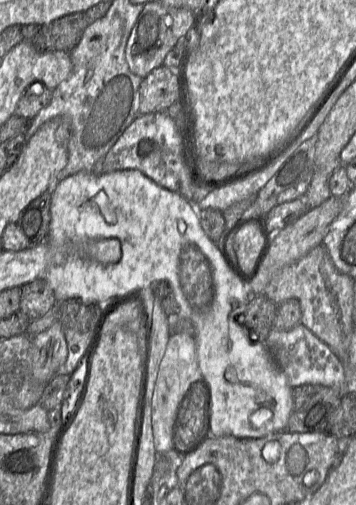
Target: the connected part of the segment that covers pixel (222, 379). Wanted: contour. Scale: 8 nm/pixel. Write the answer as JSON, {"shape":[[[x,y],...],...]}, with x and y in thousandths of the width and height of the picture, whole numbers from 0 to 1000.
{"shape":[[[334,337],[292,345],[264,345],[258,341],[219,341],[171,356],[143,384],[140,404],[143,436],[138,461],[132,467],[135,481],[188,481],[199,475],[242,475],[278,471],[326,471],[340,481],[340,511],[317,523],[284,523],[247,511],[199,513],[180,525],[143,527],[129,533],[121,554],[146,572],[157,598],[185,592],[222,592],[230,598],[270,598],[309,594],[312,590],[348,592],[357,588],[402,586],[399,572],[419,570],[433,558],[469,556],[480,568],[503,610],[506,626],[531,632],[548,651],[548,677],[556,723],[565,733],[570,752],[584,764],[590,776],[590,861],[601,865],[652,863],[669,869],[711,869],[750,863],[772,855],[803,850],[812,826],[823,812],[823,768],[812,762],[803,743],[770,715],[747,681],[728,673],[708,673],[702,657],[680,648],[663,628],[677,622],[708,592],[708,570],[702,556],[691,556],[677,541],[652,525],[643,511],[635,511],[607,479],[596,477],[565,450],[556,424],[545,418],[531,398],[503,382],[458,372],[407,349],[390,337]]]}

